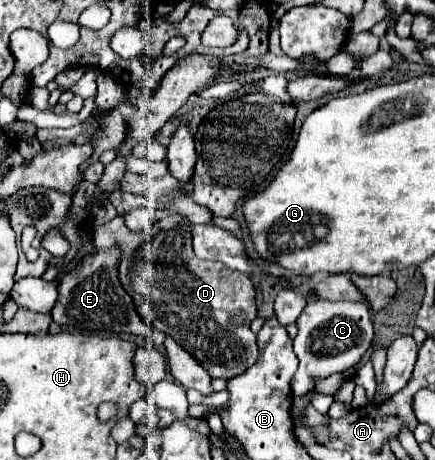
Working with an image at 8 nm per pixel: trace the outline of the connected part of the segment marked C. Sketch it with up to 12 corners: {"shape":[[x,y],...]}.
{"shape":[[308,302],[292,392],[352,368],[372,346],[362,302]]}

